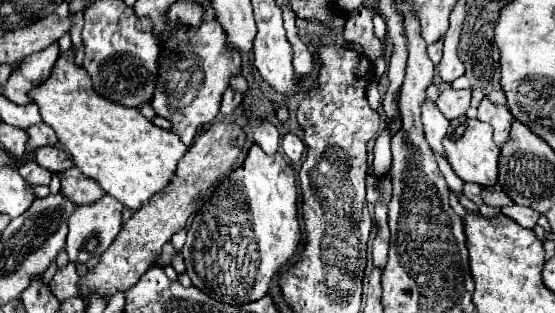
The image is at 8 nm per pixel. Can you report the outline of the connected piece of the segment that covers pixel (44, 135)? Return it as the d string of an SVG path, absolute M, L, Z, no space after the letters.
M45 124L29 126L27 134L29 134L29 150L27 150L27 154L33 154L39 146L47 146L47 144L57 146L59 144L59 138L55 138L55 130L45 126Z

